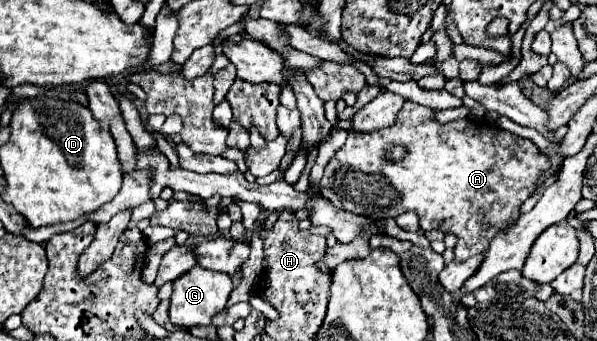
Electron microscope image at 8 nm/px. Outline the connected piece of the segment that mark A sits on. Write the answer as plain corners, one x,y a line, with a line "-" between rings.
406,100
404,106
402,106
402,110
400,110
400,114
398,114
398,118
396,118
396,126
390,126
390,128
384,128
384,130
376,130
376,132
370,132
370,134
356,134
356,132
350,132
348,134
346,144
334,154
334,158
328,162
328,166
324,170
320,192
336,208
348,210
352,214
360,214
360,216
366,216
366,218
380,220
380,218
396,218
402,212
414,212
414,214
418,214
420,226
426,232
428,230
442,230
444,234
454,234
458,238
454,260
456,262
464,262
464,260
468,260
468,258
472,258
476,254
484,254
488,250
488,244
494,238
494,234
500,234
500,230
508,230
508,226
512,226
512,222
516,222
516,218
520,216
522,202
534,192
536,182
540,180
540,174
544,174
544,170
548,170
548,156
542,154
532,140
518,138
512,132
506,132
502,128
496,128
496,126
492,126
488,122
474,122
472,118
454,120
454,122
448,122
448,124
442,126
442,124
438,124
432,118
432,112
426,106
420,106
420,104
414,104
414,102

